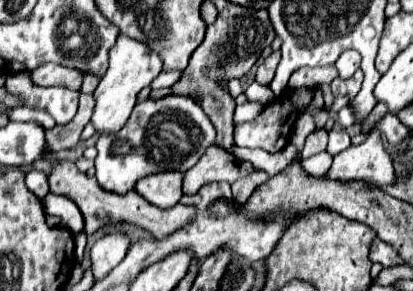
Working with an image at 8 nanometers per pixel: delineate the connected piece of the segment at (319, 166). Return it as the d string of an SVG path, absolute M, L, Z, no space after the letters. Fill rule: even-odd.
M323 151L308 159L301 160L302 168L314 176L323 176L329 170L333 157Z

